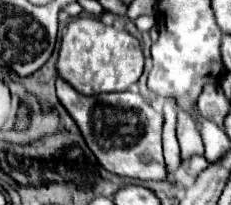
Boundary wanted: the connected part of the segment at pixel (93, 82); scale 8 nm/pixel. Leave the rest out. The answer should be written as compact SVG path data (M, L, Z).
M75 18L67 24L67 32L61 38L57 76L71 84L83 96L95 96L105 92L123 92L135 84L143 72L143 52L139 40L125 30L105 26L97 18Z

